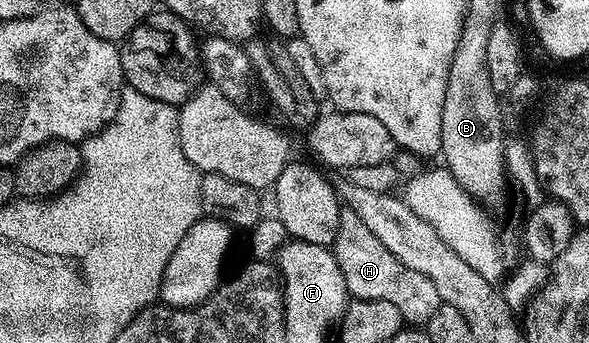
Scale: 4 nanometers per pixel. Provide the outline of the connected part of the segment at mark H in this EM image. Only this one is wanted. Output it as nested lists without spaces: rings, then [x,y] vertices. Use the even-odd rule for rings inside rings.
[[[344,209],[340,215],[336,243],[334,246],[336,262],[342,271],[342,279],[346,279],[349,294],[355,299],[386,299],[386,303],[394,303],[398,311],[402,311],[405,322],[413,326],[423,326],[438,311],[441,305],[440,296],[434,283],[426,275],[418,275],[418,271],[410,271],[382,242],[366,228],[366,223],[354,215],[354,211]]]

